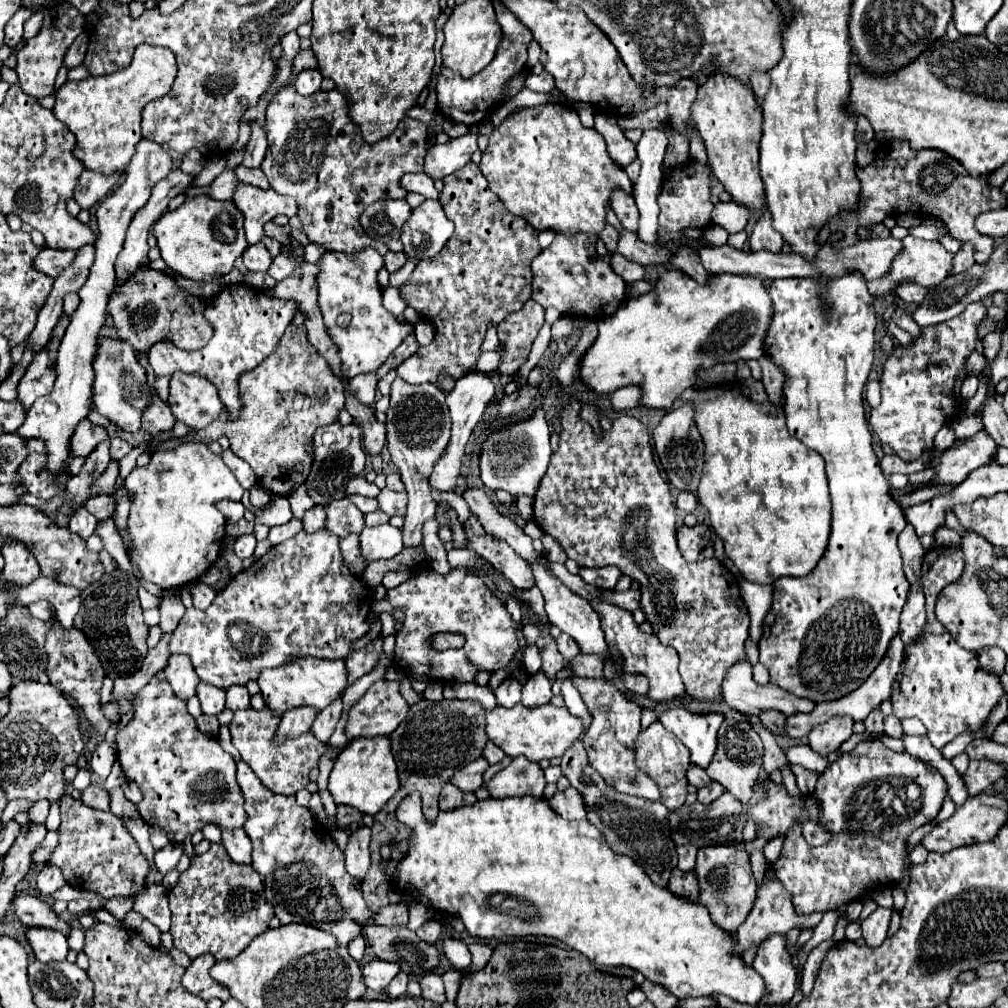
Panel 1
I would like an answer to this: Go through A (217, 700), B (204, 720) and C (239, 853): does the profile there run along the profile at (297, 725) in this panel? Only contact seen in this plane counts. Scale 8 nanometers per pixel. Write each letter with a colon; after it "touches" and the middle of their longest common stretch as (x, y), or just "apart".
A: apart
B: apart
C: apart

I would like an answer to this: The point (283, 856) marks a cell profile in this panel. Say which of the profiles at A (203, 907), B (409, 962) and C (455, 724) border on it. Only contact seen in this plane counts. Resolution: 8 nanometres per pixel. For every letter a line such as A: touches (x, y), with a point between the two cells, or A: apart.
A: touches (263, 888)
B: touches (363, 925)
C: touches (364, 899)

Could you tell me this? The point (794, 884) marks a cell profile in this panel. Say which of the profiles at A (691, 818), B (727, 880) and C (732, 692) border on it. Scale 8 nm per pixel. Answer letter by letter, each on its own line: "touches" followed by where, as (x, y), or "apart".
A: touches (819, 822)
B: apart
C: apart

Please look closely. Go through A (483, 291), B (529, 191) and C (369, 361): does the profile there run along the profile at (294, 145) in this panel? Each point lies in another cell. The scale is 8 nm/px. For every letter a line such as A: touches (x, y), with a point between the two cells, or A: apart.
A: apart
B: apart
C: touches (356, 250)

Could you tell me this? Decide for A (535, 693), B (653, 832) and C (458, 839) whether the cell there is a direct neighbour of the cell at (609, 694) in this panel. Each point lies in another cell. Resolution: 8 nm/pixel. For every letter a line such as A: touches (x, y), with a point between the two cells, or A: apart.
A: apart
B: touches (605, 780)
C: apart

